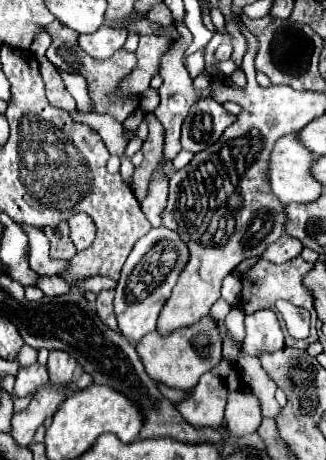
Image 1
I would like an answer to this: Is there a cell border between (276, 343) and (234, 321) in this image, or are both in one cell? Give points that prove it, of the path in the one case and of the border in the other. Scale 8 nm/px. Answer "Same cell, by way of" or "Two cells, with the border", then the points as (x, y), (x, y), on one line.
Two cells, with the border (241, 348), (246, 337), (246, 316)

